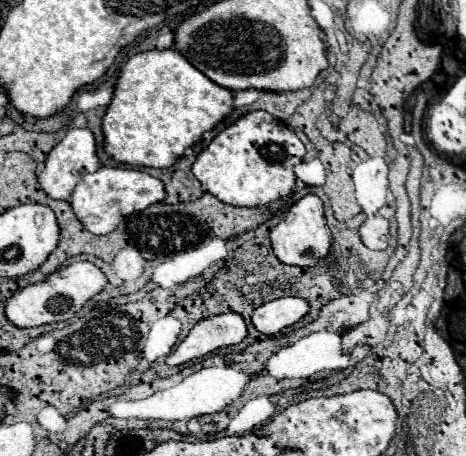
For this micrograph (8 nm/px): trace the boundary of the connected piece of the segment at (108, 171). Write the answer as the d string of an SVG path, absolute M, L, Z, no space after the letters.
M100 167L96 173L84 175L76 185L70 205L80 219L80 223L94 235L106 235L114 231L126 215L142 211L164 199L164 185L160 179L138 171L138 169L120 169L120 167Z

